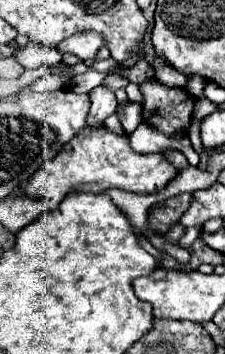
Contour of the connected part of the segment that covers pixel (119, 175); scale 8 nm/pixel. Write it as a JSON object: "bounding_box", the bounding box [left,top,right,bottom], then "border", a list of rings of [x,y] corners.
{"bounding_box":[24,129,174,209],"border":[[[82,129],[74,141],[62,147],[54,159],[44,163],[24,187],[24,195],[40,199],[48,209],[56,209],[66,193],[86,191],[104,193],[108,189],[122,189],[130,193],[156,193],[174,179],[174,167],[160,153],[140,155],[128,145],[128,135],[114,135],[108,129]]]}

